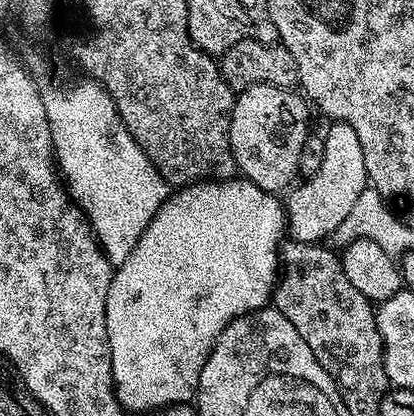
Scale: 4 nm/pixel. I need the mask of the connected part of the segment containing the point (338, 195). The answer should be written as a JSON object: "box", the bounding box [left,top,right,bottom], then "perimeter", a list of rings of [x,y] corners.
{"box":[285,121,368,243],"perimeter":[[[334,121],[323,134],[325,146],[324,160],[320,169],[313,177],[304,179],[299,188],[295,189],[285,200],[287,213],[287,229],[290,239],[307,243],[320,243],[334,235],[335,230],[347,217],[349,211],[368,186],[365,156],[357,132],[348,123]]]}

